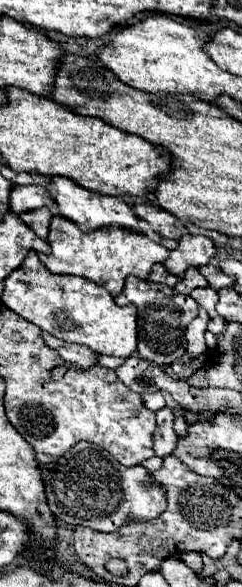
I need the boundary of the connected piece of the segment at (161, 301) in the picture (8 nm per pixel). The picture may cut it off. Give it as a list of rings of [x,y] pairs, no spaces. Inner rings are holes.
[[[128,277],[122,293],[114,297],[116,303],[134,303],[138,307],[138,355],[154,365],[172,365],[186,357],[184,331],[198,315],[198,303],[190,295],[178,293],[174,287],[142,281],[138,277]]]

